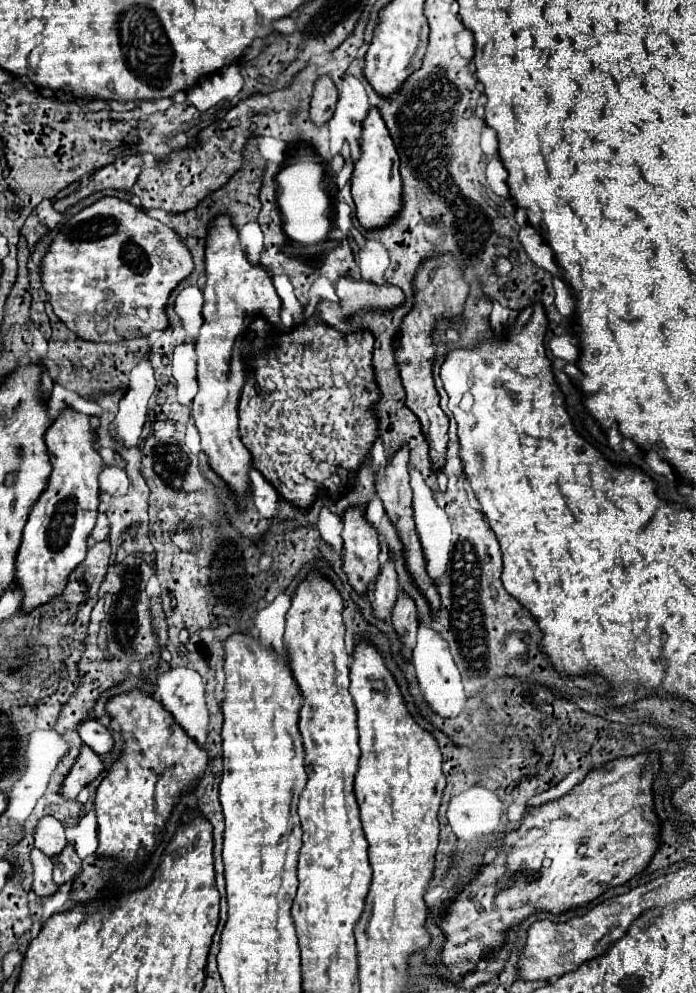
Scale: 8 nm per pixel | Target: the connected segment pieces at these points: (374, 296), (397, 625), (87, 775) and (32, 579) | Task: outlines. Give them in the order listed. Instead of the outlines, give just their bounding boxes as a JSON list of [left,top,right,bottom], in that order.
[[336,275,404,315],[392,591,418,659],[60,745,104,799],[16,407,104,613]]

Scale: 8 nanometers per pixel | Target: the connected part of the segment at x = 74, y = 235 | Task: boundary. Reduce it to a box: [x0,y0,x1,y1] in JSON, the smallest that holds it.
[42,197,194,343]

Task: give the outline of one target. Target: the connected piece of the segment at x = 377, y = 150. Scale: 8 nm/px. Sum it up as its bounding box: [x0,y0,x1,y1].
[352,107,402,229]

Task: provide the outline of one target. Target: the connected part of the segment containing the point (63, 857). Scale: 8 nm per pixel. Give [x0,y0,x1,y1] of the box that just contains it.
[52,843,80,885]

